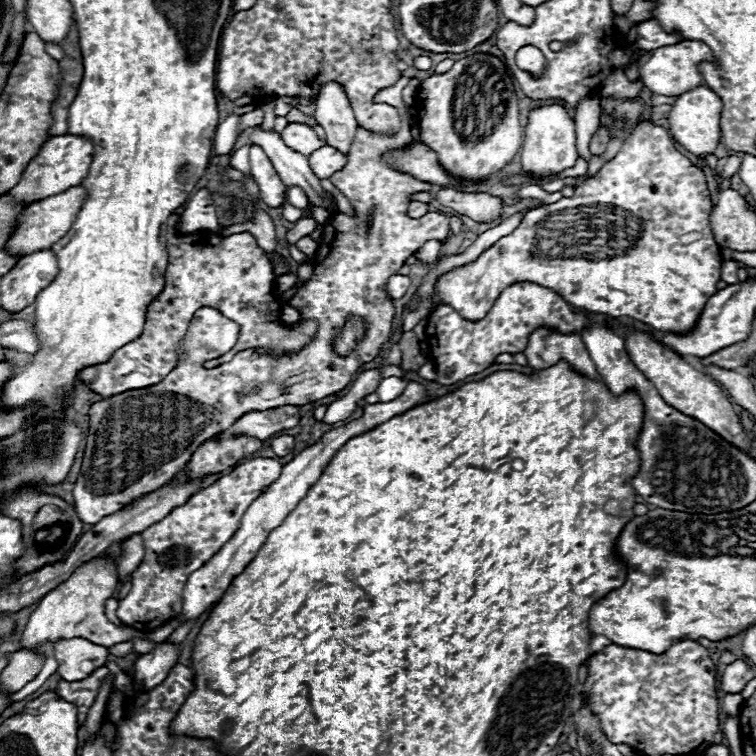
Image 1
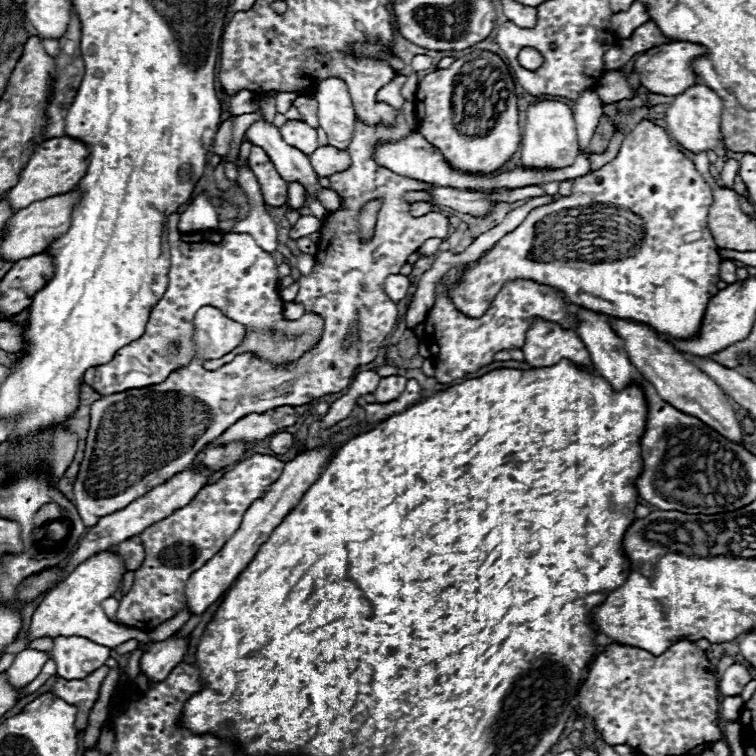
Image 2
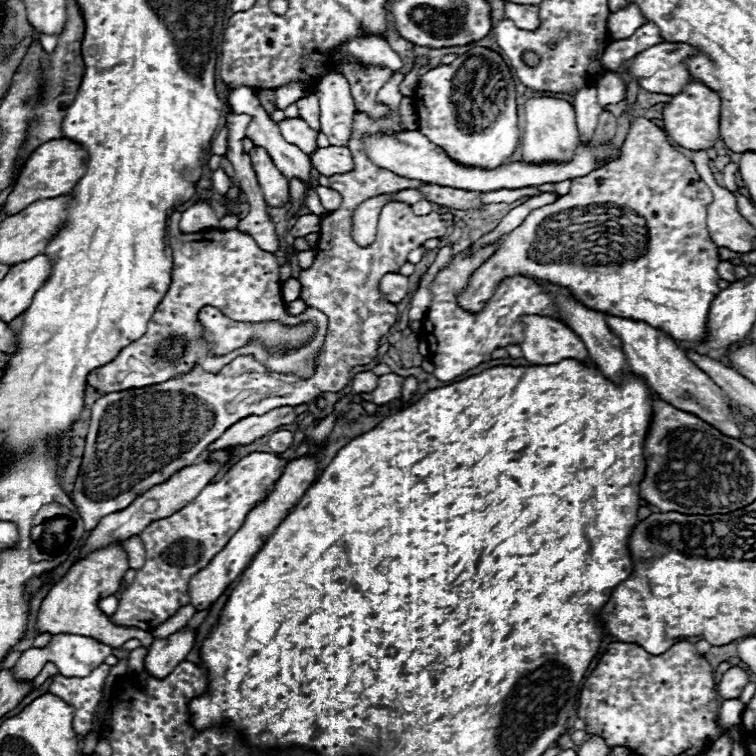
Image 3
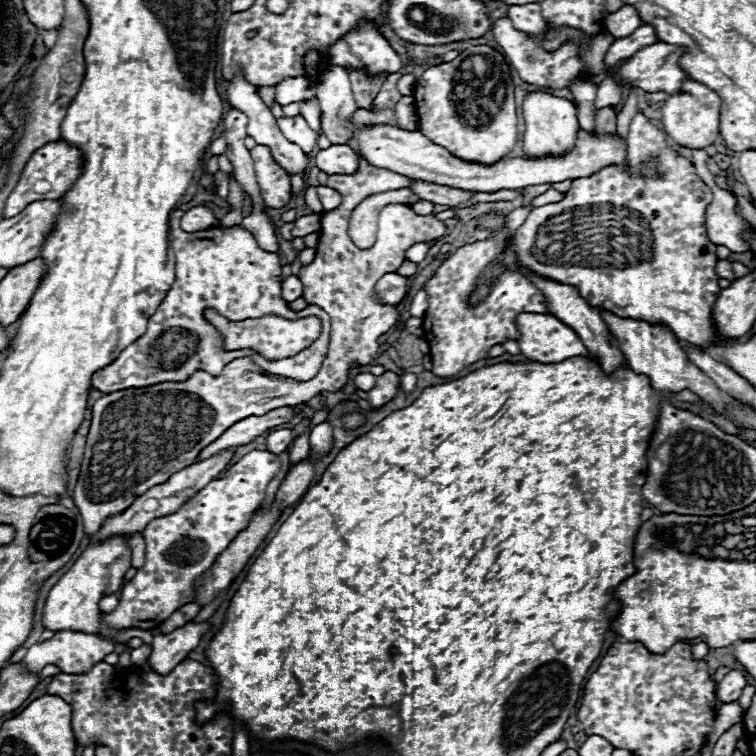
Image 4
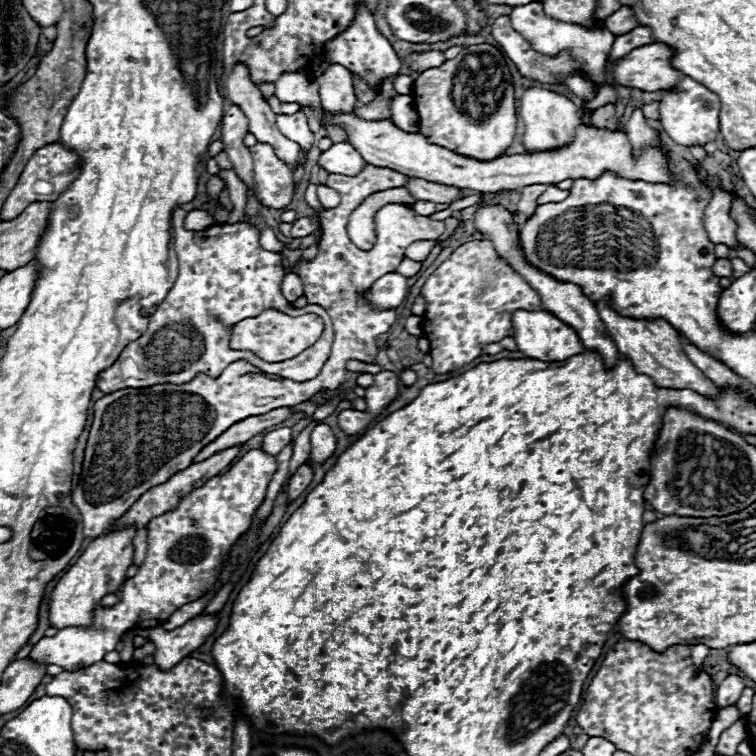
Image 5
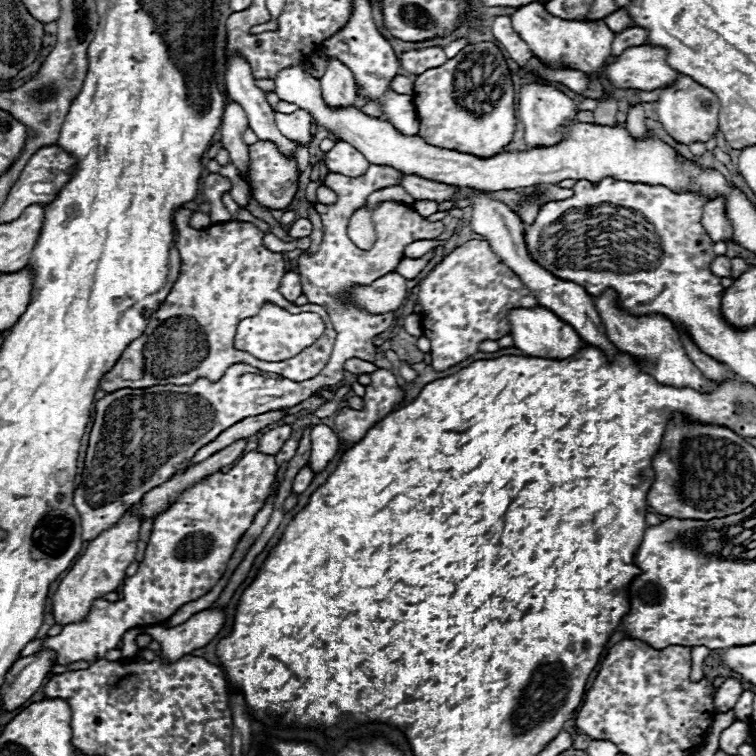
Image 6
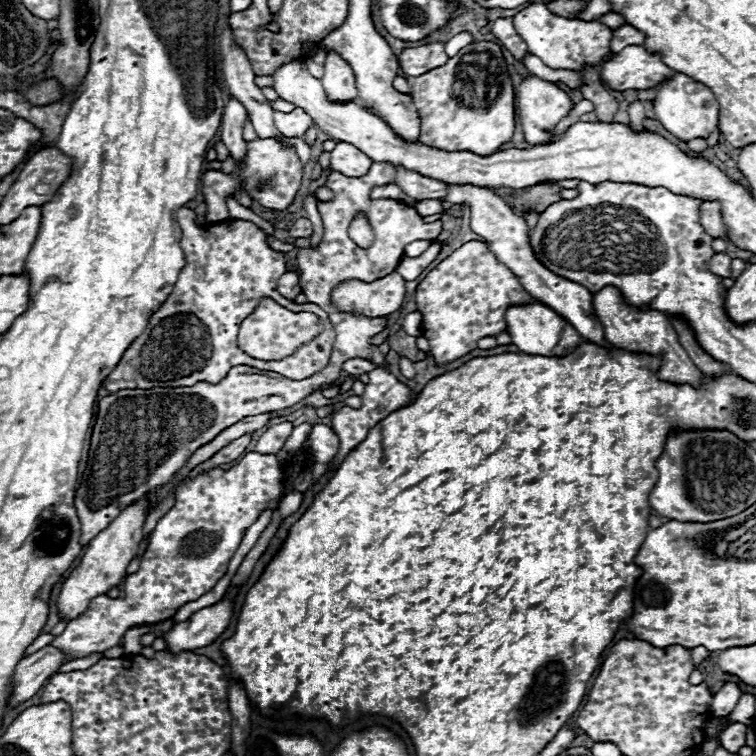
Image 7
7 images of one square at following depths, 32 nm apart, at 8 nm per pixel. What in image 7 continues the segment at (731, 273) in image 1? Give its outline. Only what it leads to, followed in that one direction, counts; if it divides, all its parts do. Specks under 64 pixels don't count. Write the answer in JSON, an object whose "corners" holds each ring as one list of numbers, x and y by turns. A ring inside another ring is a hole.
{"corners":[[714,254,714,256,710,258,708,268,710,268,714,274,722,276,722,278,730,278,730,262,732,262,732,258,730,258,728,254]]}

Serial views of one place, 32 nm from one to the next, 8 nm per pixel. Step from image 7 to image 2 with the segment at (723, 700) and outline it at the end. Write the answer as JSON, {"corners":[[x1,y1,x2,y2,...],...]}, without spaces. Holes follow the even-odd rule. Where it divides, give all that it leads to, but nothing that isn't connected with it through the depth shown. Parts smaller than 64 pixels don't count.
{"corners":[[732,664,724,674,722,674,722,680,718,684,718,690,720,694,726,698,726,696,738,696,742,692,742,688,754,678,754,672,748,670,746,666,742,664]]}

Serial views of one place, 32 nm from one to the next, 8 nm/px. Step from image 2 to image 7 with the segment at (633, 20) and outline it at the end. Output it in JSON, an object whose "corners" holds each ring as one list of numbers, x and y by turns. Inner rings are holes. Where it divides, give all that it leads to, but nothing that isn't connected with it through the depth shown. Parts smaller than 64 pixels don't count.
{"corners":[[608,12,608,14,602,14,600,18,596,18,596,22,602,22,602,24,606,24,606,26,608,26,608,28,612,28,612,30,620,28,622,24,626,24,626,20,624,20,622,16,614,14,614,12]]}

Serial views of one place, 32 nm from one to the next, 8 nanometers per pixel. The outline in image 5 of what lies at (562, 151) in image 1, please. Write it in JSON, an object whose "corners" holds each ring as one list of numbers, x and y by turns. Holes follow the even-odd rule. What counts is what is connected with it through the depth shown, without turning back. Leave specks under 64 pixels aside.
{"corners":[[530,86,524,90,520,98,520,118,524,122,524,146,528,152,550,150,568,144,574,136,574,128,580,124,578,106,570,98,544,86]]}

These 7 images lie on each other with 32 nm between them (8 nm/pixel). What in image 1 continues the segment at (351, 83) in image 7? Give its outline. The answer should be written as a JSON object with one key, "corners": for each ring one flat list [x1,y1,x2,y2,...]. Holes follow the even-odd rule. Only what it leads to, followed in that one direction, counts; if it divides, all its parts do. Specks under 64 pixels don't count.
{"corners":[[338,82,322,84,322,92,316,96,316,114,314,116,316,116,316,122,326,130,326,144,348,154,350,144,354,140,354,132,356,132,356,118,354,118,348,96]]}

